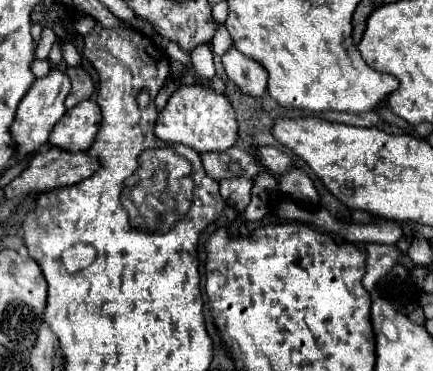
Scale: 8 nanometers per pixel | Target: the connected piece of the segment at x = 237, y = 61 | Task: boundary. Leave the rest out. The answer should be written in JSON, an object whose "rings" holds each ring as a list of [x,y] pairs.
{"rings":[[[229,48],[223,56],[223,66],[227,76],[249,96],[263,96],[267,90],[267,70],[255,62],[253,58],[245,58],[245,54],[239,54],[239,50]]]}

